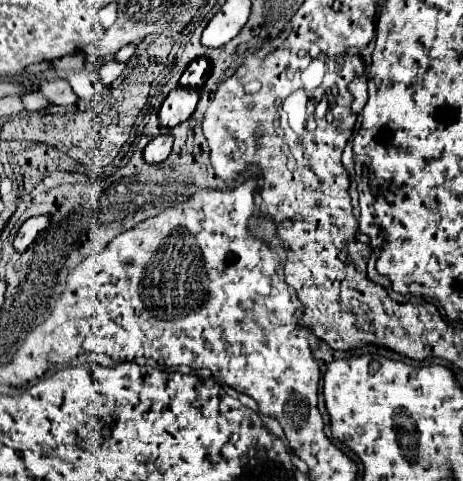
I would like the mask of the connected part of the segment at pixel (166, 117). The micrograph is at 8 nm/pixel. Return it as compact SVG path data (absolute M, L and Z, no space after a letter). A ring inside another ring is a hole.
M176 87L170 91L170 95L164 99L160 111L158 111L158 121L162 127L172 129L180 123L184 123L196 109L198 103L198 93L194 89L186 87Z

